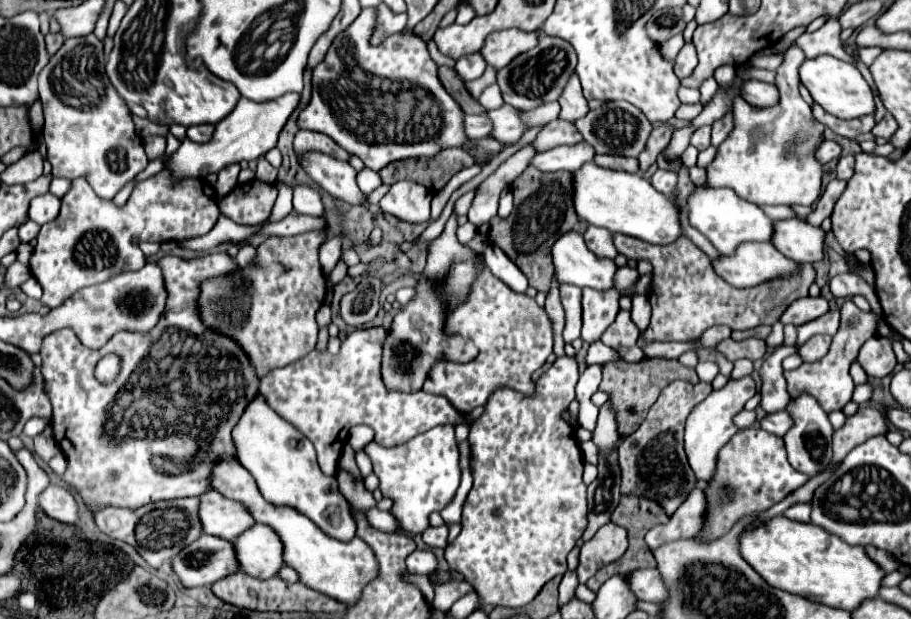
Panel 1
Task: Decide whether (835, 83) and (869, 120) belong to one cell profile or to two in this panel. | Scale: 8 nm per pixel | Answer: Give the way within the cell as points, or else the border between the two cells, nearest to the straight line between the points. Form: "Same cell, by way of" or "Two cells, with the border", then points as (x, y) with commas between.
Two cells, with the border (814, 104), (820, 105), (827, 113), (835, 115), (835, 117), (839, 117), (839, 119), (862, 118), (863, 115), (870, 115), (871, 113), (875, 112)

